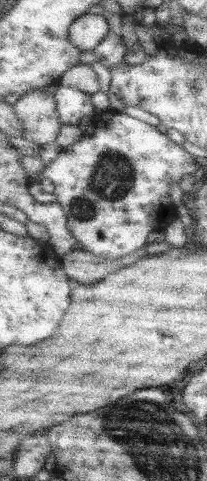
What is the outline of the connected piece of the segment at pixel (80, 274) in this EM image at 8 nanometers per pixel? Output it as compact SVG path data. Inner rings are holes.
M143 246L131 254L115 260L101 258L90 252L78 250L60 256L60 261L69 278L75 278L79 284L93 284L97 280L103 280L107 274L113 274L115 270L149 256L151 254L148 254Z

